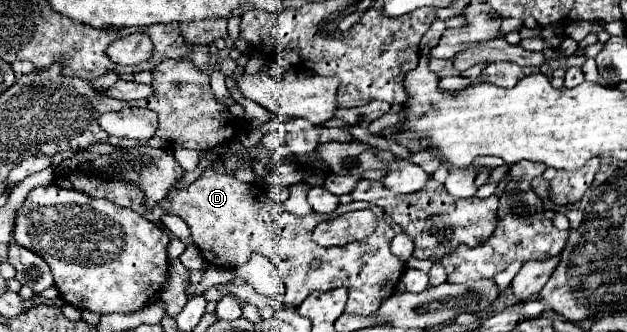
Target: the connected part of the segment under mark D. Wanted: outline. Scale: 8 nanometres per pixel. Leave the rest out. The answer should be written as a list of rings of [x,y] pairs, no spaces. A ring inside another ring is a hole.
[[[206,168],[204,174],[194,180],[192,184],[184,186],[184,188],[176,188],[170,190],[170,194],[156,204],[154,208],[142,208],[144,198],[142,198],[142,190],[140,186],[132,184],[132,182],[124,182],[124,180],[106,180],[100,174],[88,174],[88,172],[56,172],[54,182],[60,188],[68,188],[68,190],[78,190],[84,192],[92,198],[106,198],[118,206],[130,208],[138,214],[142,214],[144,218],[148,218],[150,222],[158,224],[160,218],[164,214],[174,214],[180,216],[188,228],[190,228],[190,238],[192,242],[200,248],[200,252],[204,254],[204,258],[208,260],[208,264],[218,266],[218,268],[236,268],[242,266],[250,260],[252,254],[260,252],[262,256],[270,258],[272,262],[276,262],[278,270],[282,272],[285,283],[284,301],[291,307],[298,307],[310,292],[318,292],[318,290],[332,290],[336,286],[344,286],[348,290],[348,302],[346,302],[346,314],[362,314],[368,316],[374,310],[380,308],[382,300],[386,296],[392,296],[396,290],[396,284],[400,280],[400,276],[404,274],[404,262],[400,258],[396,258],[390,252],[390,242],[394,238],[394,230],[390,224],[380,224],[368,238],[364,240],[349,243],[345,246],[332,246],[332,248],[322,248],[312,240],[312,232],[316,228],[316,224],[320,222],[320,214],[312,212],[308,216],[296,216],[292,212],[286,210],[284,204],[272,200],[270,196],[266,196],[262,192],[262,188],[258,184],[246,184],[240,182],[234,172],[218,172],[214,168]]]

